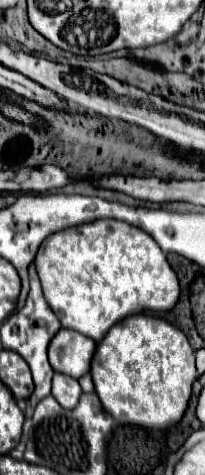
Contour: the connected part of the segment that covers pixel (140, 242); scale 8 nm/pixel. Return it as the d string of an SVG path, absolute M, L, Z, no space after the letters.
M97 219L89 225L79 225L77 229L63 229L61 233L53 233L49 235L43 243L41 243L41 249L37 251L37 257L35 257L35 269L37 269L37 275L39 275L39 281L41 281L41 289L43 289L43 297L45 301L49 303L49 307L53 309L53 313L59 317L61 325L63 327L69 327L69 329L75 329L79 333L85 333L87 337L91 337L93 341L101 341L101 337L105 337L105 333L117 323L121 321L123 317L127 315L133 315L133 313L141 313L141 311L169 311L175 307L177 299L179 299L179 281L177 281L177 275L175 271L171 269L171 265L167 263L167 257L165 253L161 251L161 247L143 231L143 229L137 229L129 223L123 223L123 221L117 221L117 219Z

